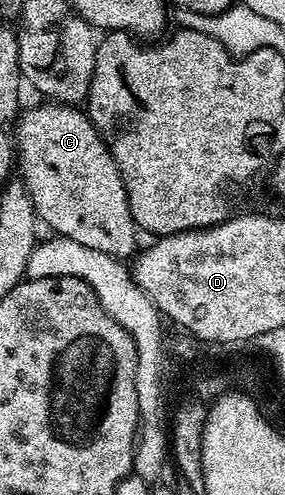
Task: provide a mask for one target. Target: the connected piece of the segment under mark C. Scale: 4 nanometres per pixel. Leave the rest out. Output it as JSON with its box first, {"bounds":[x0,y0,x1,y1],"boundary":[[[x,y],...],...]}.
{"bounds":[16,102,139,258],"boundary":[[[57,102],[38,103],[42,104],[27,112],[25,109],[17,117],[16,168],[22,171],[20,179],[32,198],[39,221],[45,227],[47,224],[54,231],[51,233],[63,240],[80,242],[80,246],[92,246],[92,250],[100,250],[115,258],[133,257],[139,244],[134,237],[136,225],[128,206],[128,194],[124,190],[120,170],[96,126],[81,107]]]}

